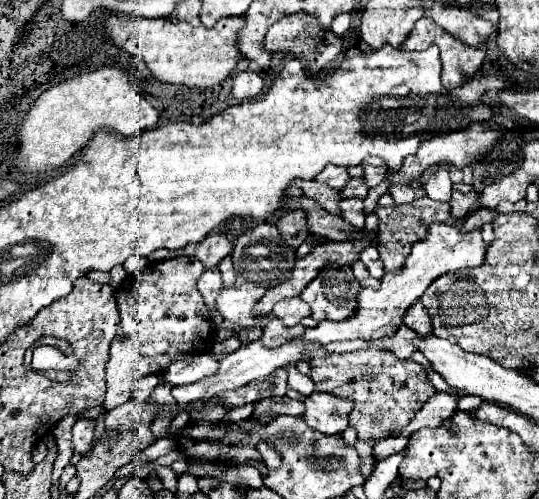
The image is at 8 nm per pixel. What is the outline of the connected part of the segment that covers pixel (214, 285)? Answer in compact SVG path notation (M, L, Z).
M208 268L208 270L204 270L204 274L202 274L200 280L198 280L198 290L200 290L200 294L204 296L204 300L206 300L206 304L208 304L210 308L214 308L214 300L216 300L216 296L218 296L220 288L222 288L220 270L218 270L218 268Z

